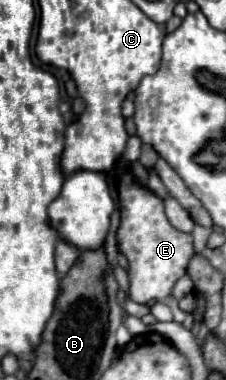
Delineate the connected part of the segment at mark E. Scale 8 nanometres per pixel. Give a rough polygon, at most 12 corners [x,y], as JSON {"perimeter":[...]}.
{"perimeter":[[127,172],[117,232],[139,304],[163,300],[193,256]]}

